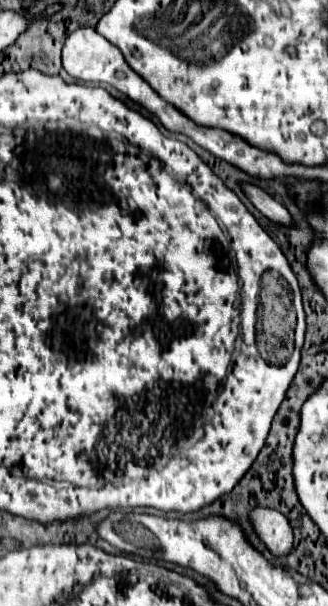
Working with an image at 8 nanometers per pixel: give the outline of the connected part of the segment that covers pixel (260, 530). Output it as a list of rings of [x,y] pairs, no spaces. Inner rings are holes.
[[[253,507],[249,523],[273,557],[283,557],[293,547],[293,529],[283,513],[269,507]]]

